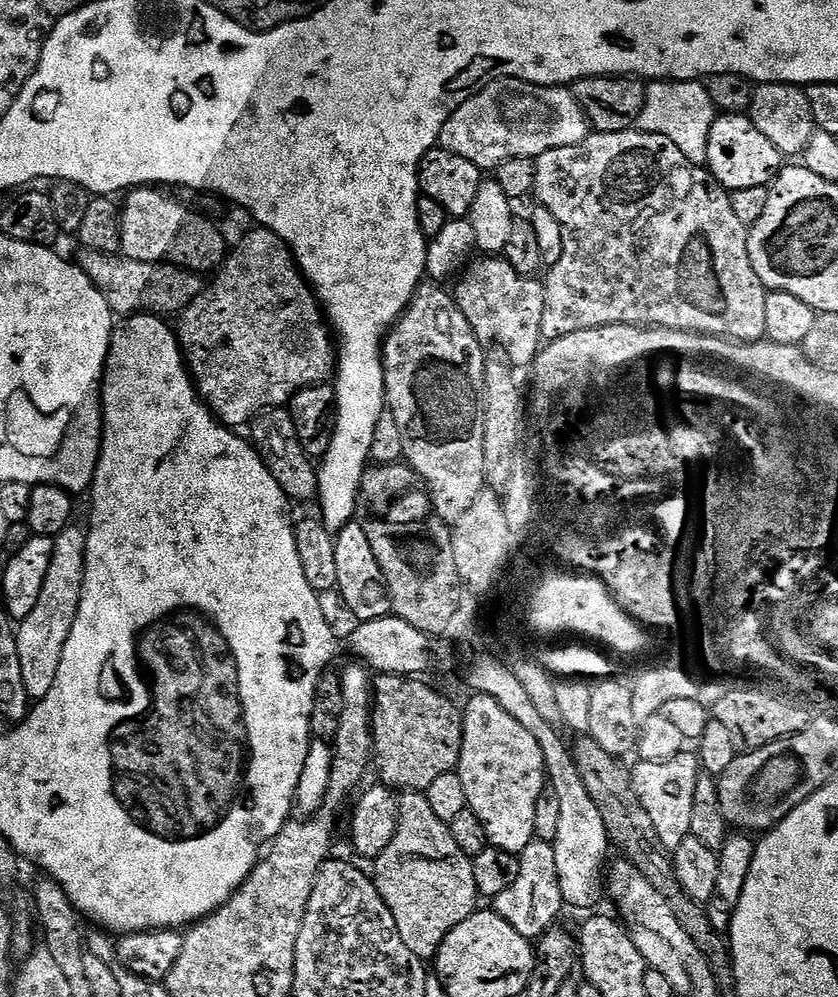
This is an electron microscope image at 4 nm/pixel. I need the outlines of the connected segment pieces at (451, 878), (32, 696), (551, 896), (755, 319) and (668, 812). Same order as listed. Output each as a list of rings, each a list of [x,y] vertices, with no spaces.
[[[405,791],[399,797],[400,821],[394,838],[376,859],[374,877],[382,902],[394,914],[402,942],[425,962],[435,957],[446,934],[477,911],[478,893],[472,857],[454,842],[449,821],[438,818],[424,792]]]
[[[69,526],[59,532],[53,542],[53,556],[47,571],[45,586],[38,604],[16,628],[18,662],[22,665],[22,682],[19,687],[29,701],[39,702],[50,694],[54,677],[58,675],[58,662],[62,662],[62,650],[66,650],[66,638],[74,626],[84,585],[84,559],[86,558],[86,532],[83,527]]]
[[[533,842],[526,846],[526,850],[519,853],[520,869],[518,879],[510,885],[510,890],[502,890],[502,894],[494,897],[494,911],[518,934],[522,934],[527,940],[535,941],[545,931],[557,923],[560,916],[560,908],[565,907],[562,891],[559,890],[558,871],[555,865],[555,854],[551,843]]]
[[[629,130],[627,132],[593,131],[582,142],[574,146],[562,146],[558,150],[546,150],[546,154],[535,157],[534,200],[539,207],[550,210],[562,226],[562,258],[547,269],[548,280],[543,281],[544,309],[542,310],[542,334],[545,341],[574,334],[580,328],[596,328],[611,324],[637,324],[650,328],[673,328],[675,331],[700,332],[706,335],[727,337],[729,340],[751,342],[765,339],[766,298],[769,289],[754,274],[754,266],[748,253],[749,225],[734,214],[731,195],[712,179],[707,167],[691,164],[666,138],[657,132]]]
[[[685,750],[669,760],[640,760],[637,765],[632,768],[632,781],[638,802],[642,802],[646,814],[650,814],[654,821],[654,830],[658,830],[658,838],[664,849],[674,850],[691,835],[694,792],[702,775],[697,753]]]

